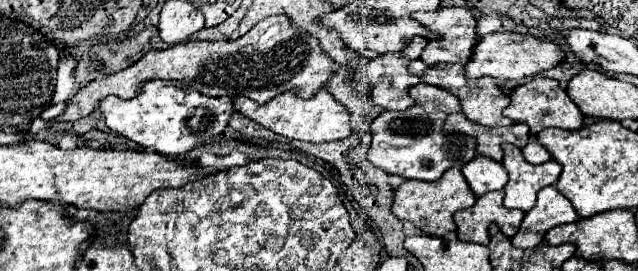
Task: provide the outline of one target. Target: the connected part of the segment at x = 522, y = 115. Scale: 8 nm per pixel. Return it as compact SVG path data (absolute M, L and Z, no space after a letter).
M536 77L534 85L524 83L516 89L512 89L510 93L510 105L504 109L504 115L508 119L512 119L514 123L526 123L530 127L530 141L528 145L522 149L524 159L532 165L540 165L544 161L550 159L550 153L538 143L536 135L546 129L546 127L562 127L562 129L580 129L584 123L584 115L578 109L578 105L566 95L566 91L560 87L558 81L554 79L544 79L544 77Z

